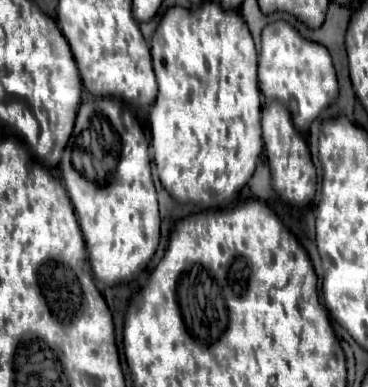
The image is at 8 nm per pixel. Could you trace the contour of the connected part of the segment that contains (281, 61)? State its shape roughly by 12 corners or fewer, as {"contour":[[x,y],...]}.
{"contour":[[288,22],[262,30],[258,86],[300,134],[336,102],[322,44]]}

